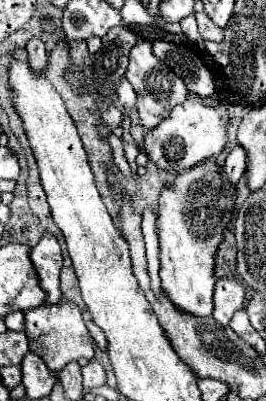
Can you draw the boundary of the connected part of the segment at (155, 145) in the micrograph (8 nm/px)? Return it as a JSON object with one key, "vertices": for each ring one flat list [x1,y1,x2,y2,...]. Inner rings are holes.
{"vertices":[[190,95,182,105,176,105,172,109,170,117,166,117,156,129,148,131,144,135,144,139,138,143,138,147,140,147,140,151,144,151,148,155,148,159,158,169,164,169,170,173,182,173,182,171,206,161,208,157,220,153,226,147,228,119,230,119,230,115,224,105,208,107,198,97]]}

